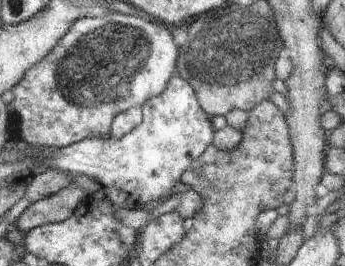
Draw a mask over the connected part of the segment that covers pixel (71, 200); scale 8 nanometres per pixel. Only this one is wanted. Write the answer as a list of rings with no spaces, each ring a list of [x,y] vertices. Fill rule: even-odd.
[[[76,187],[59,190],[49,197],[33,202],[19,216],[16,225],[21,232],[26,233],[33,227],[65,221],[71,217],[79,203],[87,198],[87,193]]]

